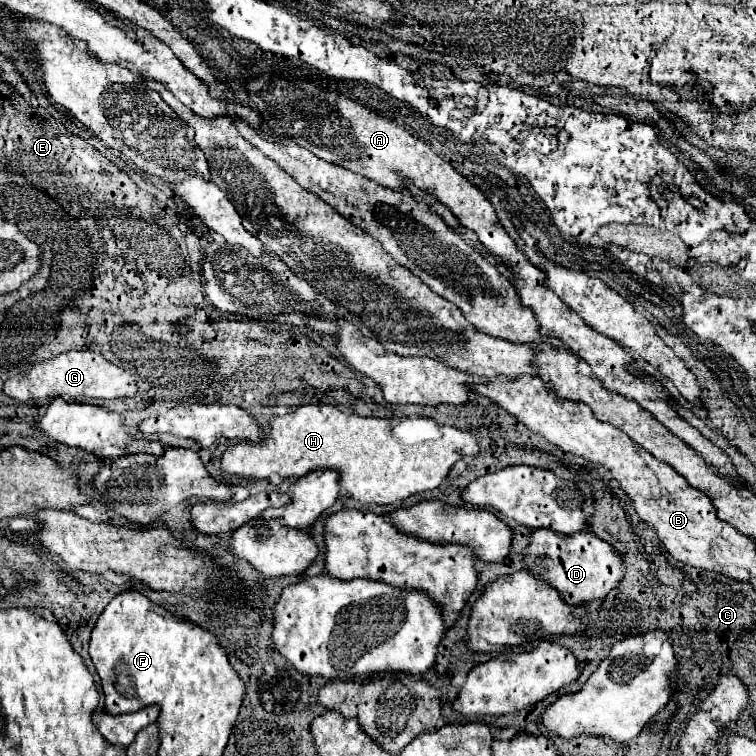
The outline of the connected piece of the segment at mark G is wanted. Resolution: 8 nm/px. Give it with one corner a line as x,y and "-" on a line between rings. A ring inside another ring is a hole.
71,350
65,354
59,354
43,364
33,366
25,376
21,378
11,378
5,382
3,392
19,402
29,402
29,400
41,400
41,398
55,398
61,396
67,402
75,400
99,400
99,398
133,398
139,392
137,378
115,366
113,362
105,360
103,354
91,352
91,350

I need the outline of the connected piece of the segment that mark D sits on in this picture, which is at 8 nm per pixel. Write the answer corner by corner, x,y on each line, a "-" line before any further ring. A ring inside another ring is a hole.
547,528
533,530
531,544
525,554
525,566
533,576
541,576
541,580
547,580
571,606
605,598
613,588
617,588
625,574
621,554
609,542
601,540
589,530
567,536

